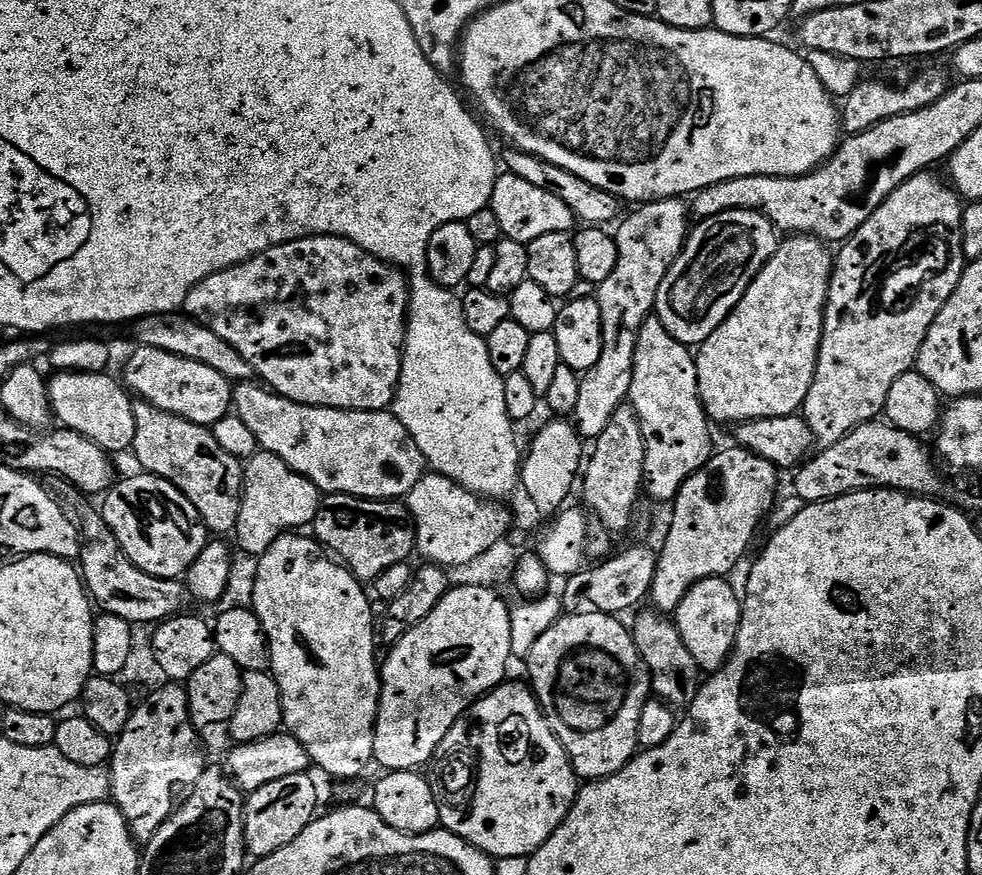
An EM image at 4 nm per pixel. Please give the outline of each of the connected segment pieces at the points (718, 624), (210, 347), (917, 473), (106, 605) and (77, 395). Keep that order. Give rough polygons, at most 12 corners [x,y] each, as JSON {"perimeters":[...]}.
{"perimeters":[[[725,577],[690,585],[674,623],[708,674],[728,660],[742,600]],[[179,311],[135,321],[136,344],[211,366],[233,382],[252,367]],[[859,424],[799,465],[805,504],[873,490],[943,497],[924,442]],[[57,479],[101,613],[156,626],[185,611],[183,579],[134,566],[103,511]],[[56,372],[52,415],[103,452],[134,442],[133,397],[108,372]]]}

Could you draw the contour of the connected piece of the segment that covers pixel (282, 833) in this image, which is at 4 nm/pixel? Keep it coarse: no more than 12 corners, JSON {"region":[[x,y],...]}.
{"region":[[308,772],[247,797],[244,846],[263,858],[318,815]]}

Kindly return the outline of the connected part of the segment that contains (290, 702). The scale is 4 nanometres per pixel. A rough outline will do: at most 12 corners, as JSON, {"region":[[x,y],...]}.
{"region":[[308,534],[255,561],[283,727],[336,780],[374,760],[378,620]]}

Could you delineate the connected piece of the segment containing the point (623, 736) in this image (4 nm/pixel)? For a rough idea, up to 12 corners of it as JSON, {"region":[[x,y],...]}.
{"region":[[561,615],[526,658],[577,777],[638,751],[652,675],[623,619]]}

